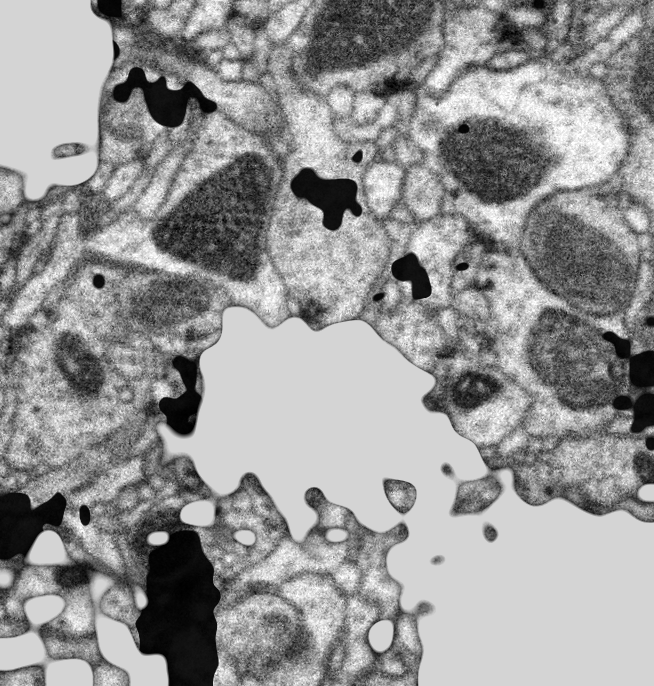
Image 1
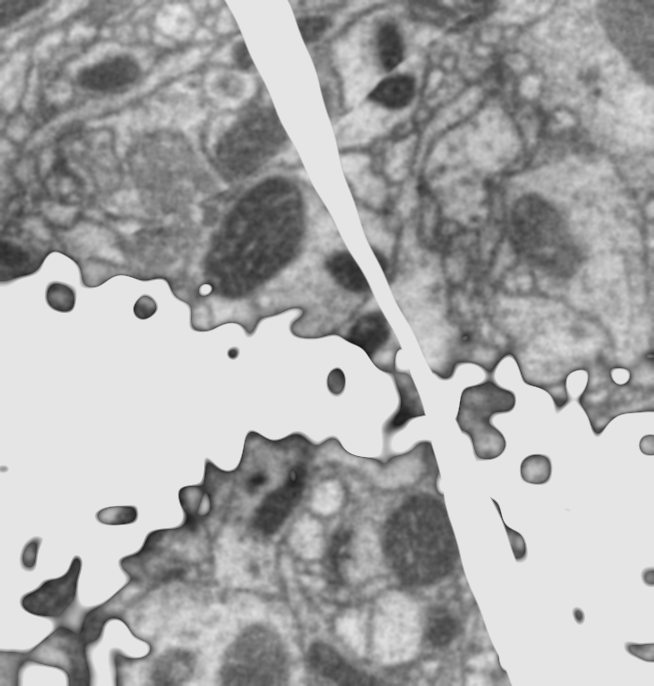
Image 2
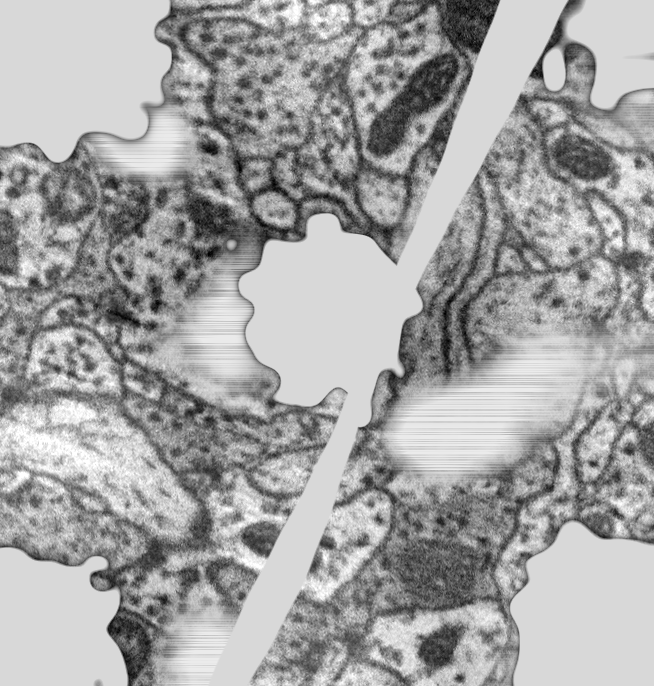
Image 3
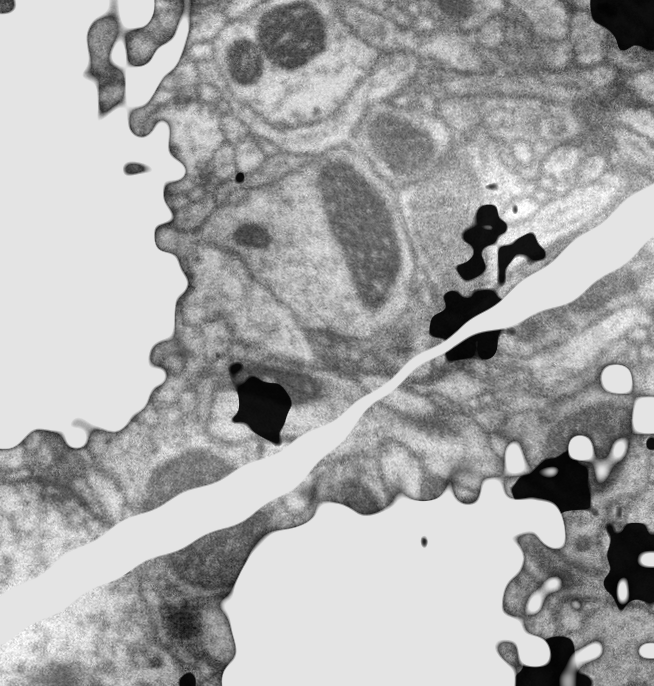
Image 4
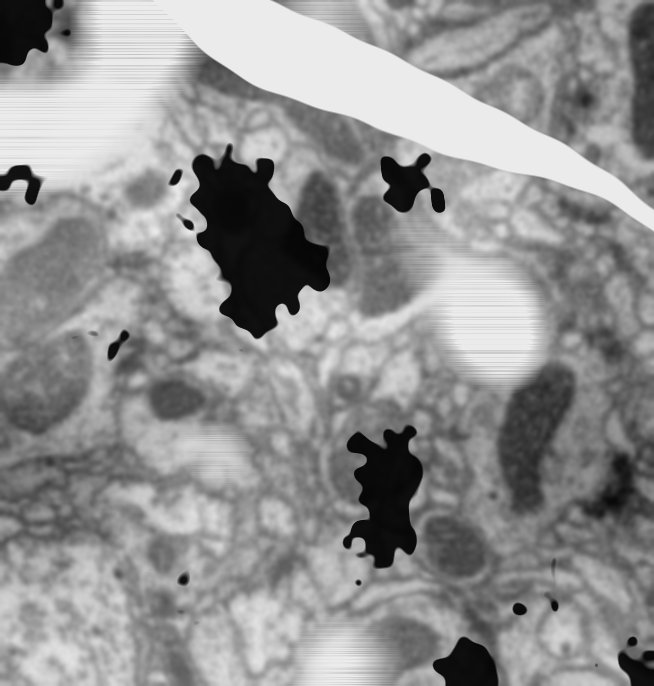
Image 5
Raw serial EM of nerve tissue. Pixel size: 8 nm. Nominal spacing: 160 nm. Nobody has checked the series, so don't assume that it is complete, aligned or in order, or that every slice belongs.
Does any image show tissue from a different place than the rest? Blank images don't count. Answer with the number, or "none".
3

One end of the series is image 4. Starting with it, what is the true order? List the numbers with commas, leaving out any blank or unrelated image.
4, 2, 5, 1

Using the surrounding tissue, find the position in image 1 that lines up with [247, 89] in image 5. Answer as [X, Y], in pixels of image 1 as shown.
[366, 58]

